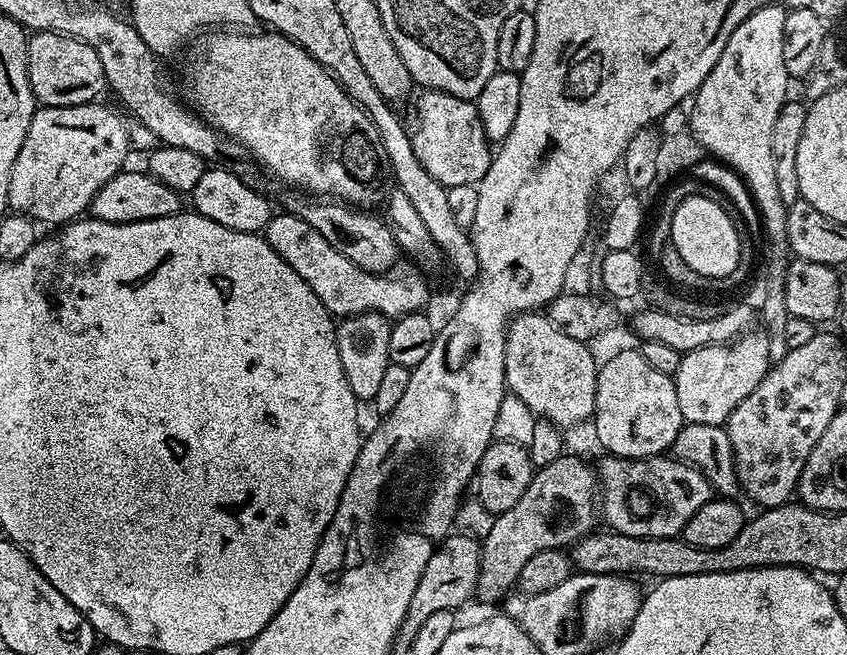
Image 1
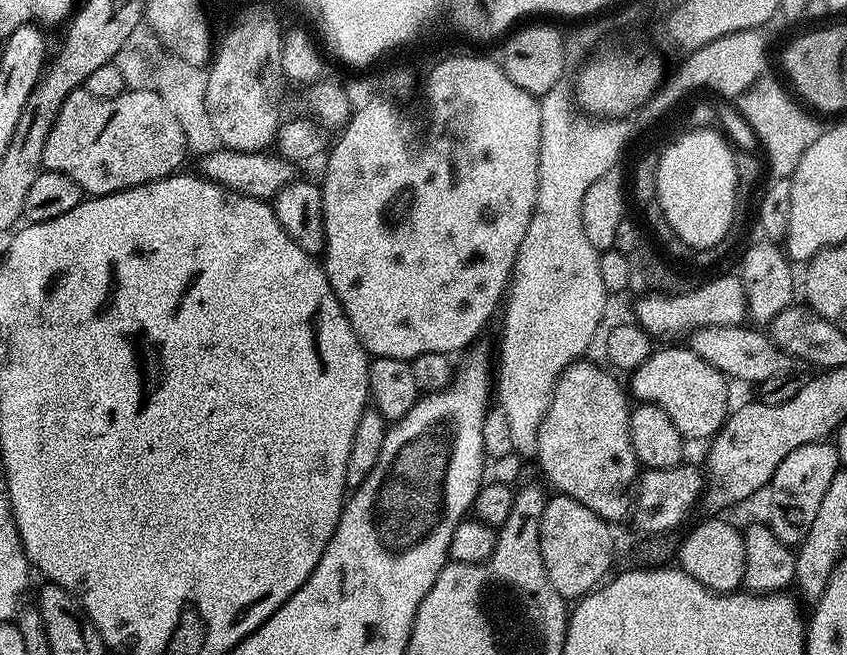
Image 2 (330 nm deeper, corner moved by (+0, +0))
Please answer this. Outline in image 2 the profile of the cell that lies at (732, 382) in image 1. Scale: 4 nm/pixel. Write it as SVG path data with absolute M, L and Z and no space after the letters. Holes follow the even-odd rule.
M676 346L657 347L646 358L646 362L642 362L642 366L638 366L631 372L630 380L632 380L633 392L631 392L631 395L633 397L636 395L635 399L637 401L662 406L662 410L666 410L666 414L670 414L670 422L674 422L674 426L678 426L678 430L685 441L711 441L712 437L719 432L720 427L724 425L725 420L730 415L730 407L728 408L728 387L730 387L730 381L723 372L718 371L714 366L710 366L710 362L706 362L698 354L694 354L691 347L672 347Z

